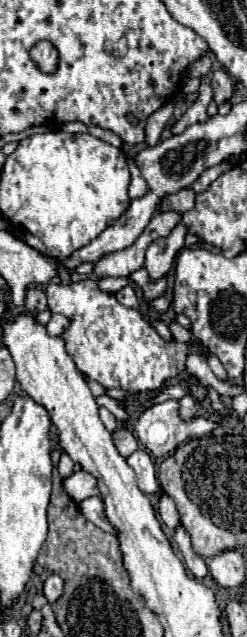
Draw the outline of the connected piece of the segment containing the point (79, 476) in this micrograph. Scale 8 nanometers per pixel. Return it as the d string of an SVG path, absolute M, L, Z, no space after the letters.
M85 470L73 472L69 478L63 480L63 486L75 502L81 502L81 500L97 494L97 480Z

